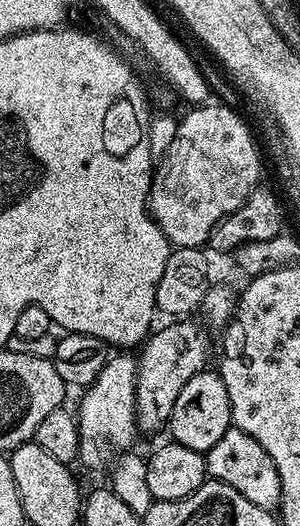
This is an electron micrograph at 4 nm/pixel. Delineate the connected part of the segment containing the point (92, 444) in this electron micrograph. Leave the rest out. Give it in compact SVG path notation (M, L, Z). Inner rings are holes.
M116 353L98 377L83 392L78 410L80 425L79 462L100 467L113 458L112 451L124 453L138 436L136 426L136 359L128 353ZM112 455L112 456L111 456ZM109 458L109 459L108 459ZM108 459L108 460L107 460Z

